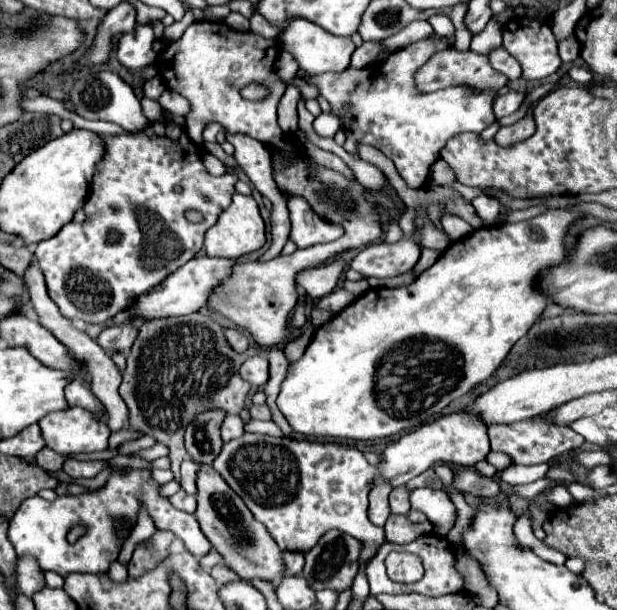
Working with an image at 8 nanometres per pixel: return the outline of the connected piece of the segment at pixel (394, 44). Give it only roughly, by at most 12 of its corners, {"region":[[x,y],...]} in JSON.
{"region":[[413,21],[407,29],[383,39],[391,51],[433,35],[427,21]]}

